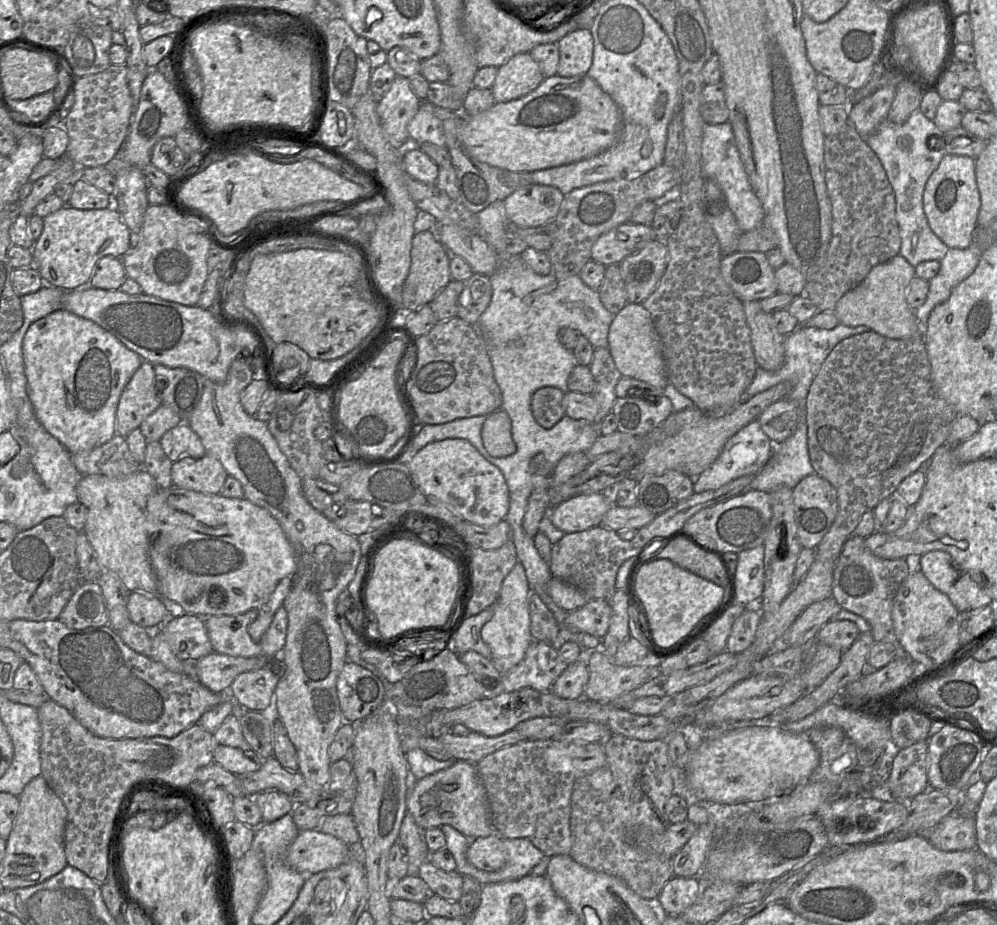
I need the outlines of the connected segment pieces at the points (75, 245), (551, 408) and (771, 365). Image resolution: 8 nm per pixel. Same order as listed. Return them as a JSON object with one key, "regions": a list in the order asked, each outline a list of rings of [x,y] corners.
{"regions":[[[[65,205],[43,218],[43,230],[32,248],[35,266],[44,284],[63,288],[66,291],[90,281],[98,261],[104,256],[121,258],[129,249],[130,231],[114,207],[81,210]]],[[[551,386],[541,387],[531,395],[530,409],[535,421],[543,428],[555,426],[566,414],[564,396],[566,392]]],[[[758,300],[743,301],[743,308],[757,365],[767,371],[779,370],[785,360],[785,336],[778,332],[773,314],[764,312]]]]}

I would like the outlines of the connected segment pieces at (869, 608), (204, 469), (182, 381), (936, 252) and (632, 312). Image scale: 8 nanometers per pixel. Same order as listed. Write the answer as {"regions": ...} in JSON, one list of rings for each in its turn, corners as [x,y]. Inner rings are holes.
{"regions":[[[[853,534],[843,545],[833,573],[832,597],[841,608],[863,617],[871,629],[870,632],[875,642],[892,643],[896,648],[896,657],[906,657],[905,650],[901,647],[893,627],[892,606],[893,599],[903,581],[913,570],[913,559],[919,557],[906,557],[893,560],[881,559],[873,555],[865,546],[865,538]]],[[[209,453],[198,459],[184,458],[177,460],[173,462],[171,470],[172,485],[204,494],[220,494],[228,476],[221,462]]],[[[154,364],[153,369],[157,389],[160,383],[161,404],[174,410],[183,422],[198,405],[206,379],[187,368],[170,368],[161,364]]],[[[919,109],[914,110],[902,124],[884,120],[878,129],[866,139],[885,169],[895,194],[895,218],[901,237],[899,254],[914,268],[921,262],[939,261],[946,256],[949,247],[931,230],[923,207],[925,185],[947,155],[945,148],[939,150],[928,146],[928,141],[937,145],[943,132]]],[[[628,302],[614,315],[608,333],[608,350],[622,376],[646,382],[656,389],[664,390],[668,384],[660,337],[650,313],[641,303]]]]}

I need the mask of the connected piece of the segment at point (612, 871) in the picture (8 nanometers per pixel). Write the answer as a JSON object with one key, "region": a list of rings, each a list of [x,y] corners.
{"region":[[[611,734],[602,743],[606,762],[594,772],[575,781],[571,795],[570,856],[580,865],[621,879],[632,891],[646,900],[655,900],[664,885],[673,877],[672,857],[626,841],[628,827],[646,826],[654,834],[663,834],[670,824],[665,815],[665,804],[673,794],[673,778],[666,740],[642,741],[620,734]]]}

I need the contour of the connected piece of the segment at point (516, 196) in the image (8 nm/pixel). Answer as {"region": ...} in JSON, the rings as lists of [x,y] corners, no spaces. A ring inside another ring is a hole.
{"region":[[[533,183],[514,191],[503,201],[510,223],[517,227],[534,228],[554,220],[564,196],[553,186]]]}

